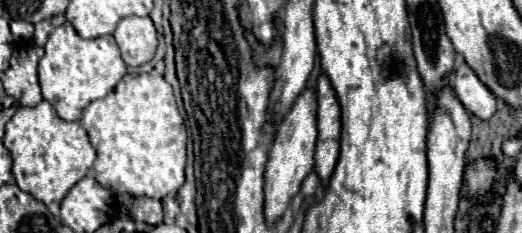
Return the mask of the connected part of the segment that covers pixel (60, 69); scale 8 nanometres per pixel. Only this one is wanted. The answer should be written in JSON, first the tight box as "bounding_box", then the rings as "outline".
{"bounding_box":[38,22,128,120],"outline":[[[64,22],[58,26],[46,42],[46,54],[40,60],[38,76],[42,86],[42,96],[52,104],[62,120],[80,120],[80,112],[86,104],[96,98],[104,98],[128,72],[124,60],[120,58],[116,40],[112,36],[84,40],[76,30]]]}

